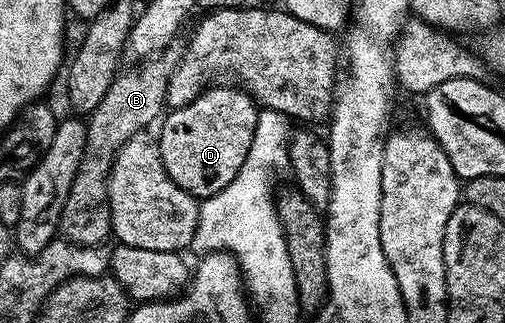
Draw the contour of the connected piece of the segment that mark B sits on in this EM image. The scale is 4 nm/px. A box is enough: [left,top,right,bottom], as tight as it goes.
[60,41,183,247]

